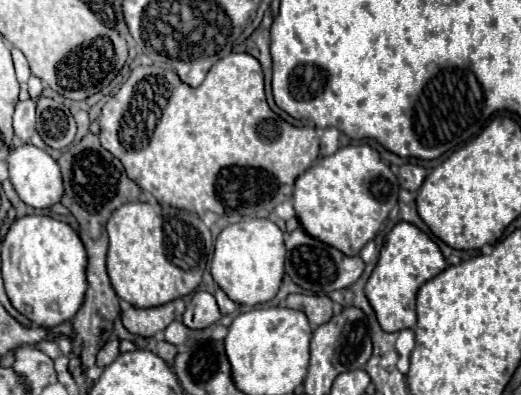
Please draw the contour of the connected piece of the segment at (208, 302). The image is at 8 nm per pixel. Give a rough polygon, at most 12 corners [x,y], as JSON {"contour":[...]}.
{"contour":[[196,292],[182,324],[204,330],[222,318],[212,294]]}

